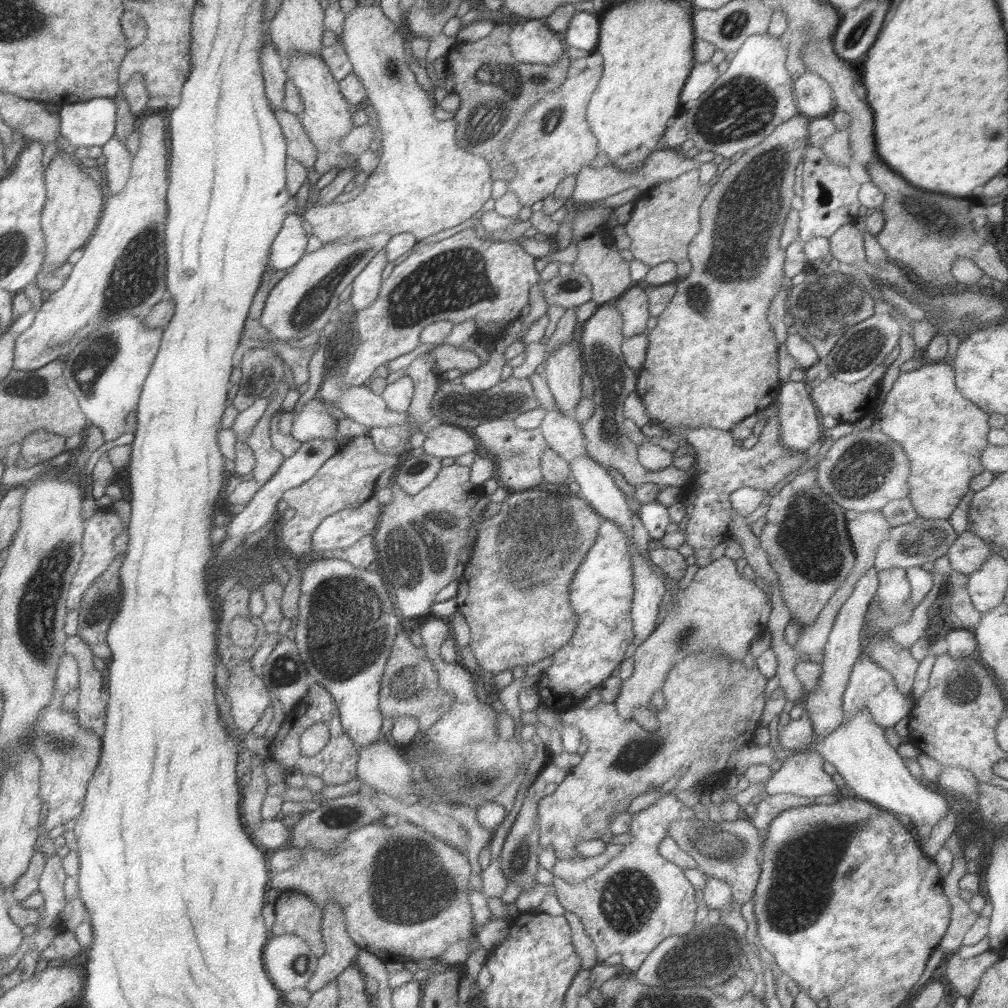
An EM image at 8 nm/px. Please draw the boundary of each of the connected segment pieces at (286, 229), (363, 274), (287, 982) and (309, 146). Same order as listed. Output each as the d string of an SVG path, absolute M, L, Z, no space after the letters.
M295 212L283 220L283 226L281 226L279 234L275 236L271 250L269 250L267 264L273 270L287 272L289 268L293 268L293 264L299 262L299 258L303 258L309 236L303 232L301 220L303 220L303 216L297 216Z
M385 248L379 250L371 262L357 274L357 278L351 282L351 296L349 296L349 304L355 308L355 312L365 310L371 306L371 302L377 298L379 286L381 282L381 272L383 268L389 264L387 260L387 252Z
M281 934L281 936L271 936L269 942L263 946L263 968L269 976L269 980L273 982L273 986L285 994L291 992L295 988L305 988L309 978L315 974L317 970L317 962L319 958L311 952L309 944L295 934Z
M283 108L273 110L273 114L275 114L277 122L281 124L281 132L283 132L285 140L287 140L287 156L295 158L305 168L313 166L315 160L317 160L317 148L313 146L313 142L305 134L305 128L297 120L297 116L285 112Z

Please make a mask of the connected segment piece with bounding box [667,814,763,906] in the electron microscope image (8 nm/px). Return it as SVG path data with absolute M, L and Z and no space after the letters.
M739 816L733 822L711 822L711 820L681 820L669 826L667 836L673 838L679 850L693 858L697 868L709 878L725 880L731 886L733 902L743 906L755 896L755 886L761 874L761 828L755 828L751 818Z

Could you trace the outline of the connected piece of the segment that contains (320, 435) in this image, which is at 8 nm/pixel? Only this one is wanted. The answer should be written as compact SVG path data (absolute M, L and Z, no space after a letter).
M317 396L295 408L293 412L293 424L291 424L291 436L305 444L309 440L329 440L335 434L335 422L331 414L327 412L327 404L319 400Z

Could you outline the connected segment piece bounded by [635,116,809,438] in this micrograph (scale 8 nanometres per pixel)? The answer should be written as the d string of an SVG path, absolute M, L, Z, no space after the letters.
M793 116L789 118L787 122L779 124L761 144L753 146L751 150L747 150L739 160L735 160L729 168L725 168L717 180L717 184L713 184L713 188L709 190L709 194L705 196L703 204L701 204L701 228L699 228L699 234L691 240L689 244L689 262L691 262L691 272L687 278L681 278L677 280L677 292L673 296L673 300L667 304L667 308L659 314L657 318L657 326L647 332L647 340L649 340L649 346L647 346L647 356L645 356L645 362L641 366L641 370L637 372L637 386L635 386L635 392L639 394L639 398L643 400L647 412L649 412L649 418L653 422L659 424L659 428L663 428L665 432L669 432L671 436L675 438L683 438L683 434L679 430L691 430L691 428L717 428L721 432L729 432L733 424L745 420L747 416L759 412L759 410L765 410L769 408L769 404L777 398L781 386L779 386L779 378L777 378L777 370L779 370L779 364L777 364L777 358L779 358L779 344L775 342L773 338L773 332L767 324L767 306L769 306L769 300L779 292L779 288L785 282L785 274L783 274L783 266L785 266L785 252L779 248L779 240L781 240L781 234L783 234L783 224L785 224L785 218L791 210L791 202L795 198L795 170L797 170L797 164L801 162L803 154L805 154L805 148L809 146L809 132L807 132L807 126L809 126L809 118L805 116Z

